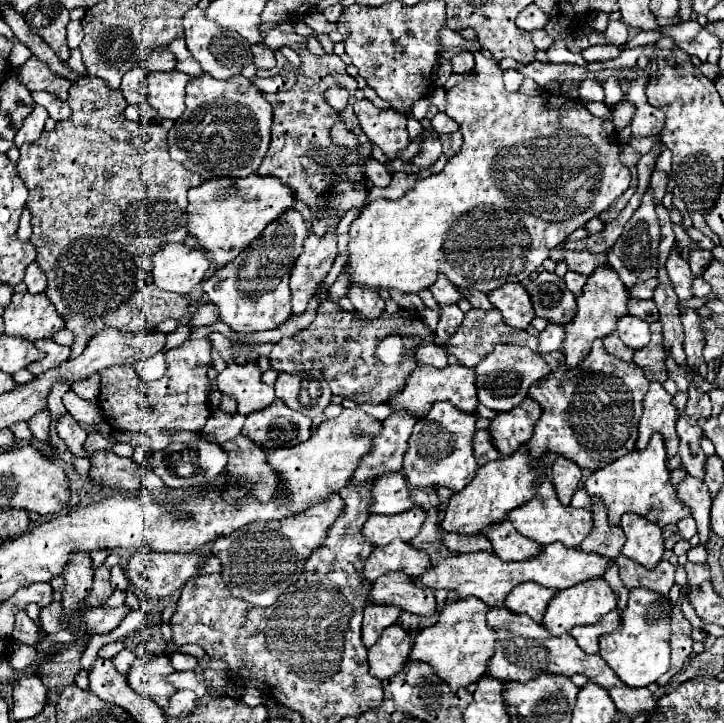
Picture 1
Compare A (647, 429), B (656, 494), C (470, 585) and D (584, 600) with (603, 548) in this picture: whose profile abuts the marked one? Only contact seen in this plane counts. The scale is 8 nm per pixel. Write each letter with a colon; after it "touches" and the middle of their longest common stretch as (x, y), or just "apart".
A: apart
B: touches (606, 510)
C: touches (595, 553)
D: apart

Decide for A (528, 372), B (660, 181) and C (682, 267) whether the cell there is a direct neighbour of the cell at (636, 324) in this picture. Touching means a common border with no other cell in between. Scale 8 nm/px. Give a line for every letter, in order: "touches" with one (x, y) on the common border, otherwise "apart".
A: apart
B: apart
C: apart

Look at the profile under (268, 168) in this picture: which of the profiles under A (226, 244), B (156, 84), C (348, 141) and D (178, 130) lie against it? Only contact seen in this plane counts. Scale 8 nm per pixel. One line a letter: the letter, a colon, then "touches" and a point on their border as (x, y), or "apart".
A: touches (278, 179)
B: apart
C: touches (348, 149)
D: touches (270, 130)

